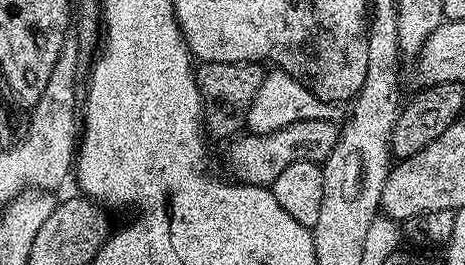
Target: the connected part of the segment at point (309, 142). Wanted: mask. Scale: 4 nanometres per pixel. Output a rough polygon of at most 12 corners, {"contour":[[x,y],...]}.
{"contour":[[318,118],[241,134],[232,179],[271,186],[300,160],[323,162],[338,125]]}

